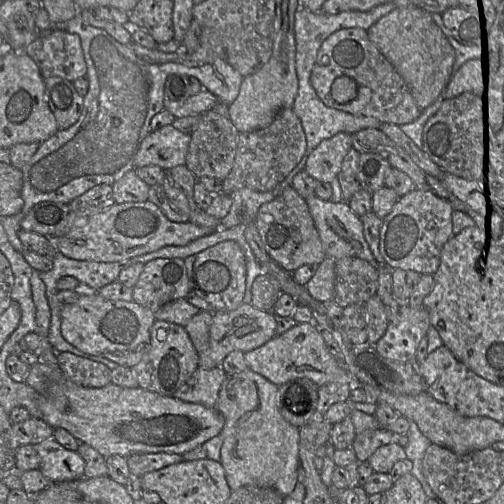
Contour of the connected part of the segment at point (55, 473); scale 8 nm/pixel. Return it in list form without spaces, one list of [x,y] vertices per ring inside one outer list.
[[[54,438],[34,446],[41,459],[39,470],[51,483],[84,478],[85,462],[76,451],[64,448]]]

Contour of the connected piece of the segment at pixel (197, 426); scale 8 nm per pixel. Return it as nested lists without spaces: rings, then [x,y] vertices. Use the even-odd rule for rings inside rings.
[[[65,376],[50,383],[46,393],[39,395],[38,406],[42,412],[41,418],[52,428],[67,430],[80,443],[91,446],[105,458],[112,455],[128,458],[133,454],[159,452],[183,455],[219,435],[225,424],[223,415],[216,408],[163,396],[139,386],[128,388],[109,383],[100,388],[83,387],[67,380]]]

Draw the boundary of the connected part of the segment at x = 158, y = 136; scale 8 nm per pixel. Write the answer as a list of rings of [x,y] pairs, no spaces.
[[[172,125],[150,132],[134,156],[134,167],[159,166],[164,171],[184,165],[191,136]]]

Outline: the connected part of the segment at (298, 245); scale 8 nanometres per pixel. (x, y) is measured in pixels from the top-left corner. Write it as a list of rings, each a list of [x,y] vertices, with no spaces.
[[[290,186],[285,188],[273,200],[261,205],[254,222],[265,251],[274,262],[288,273],[292,273],[306,264],[319,265],[327,257],[305,199]]]

